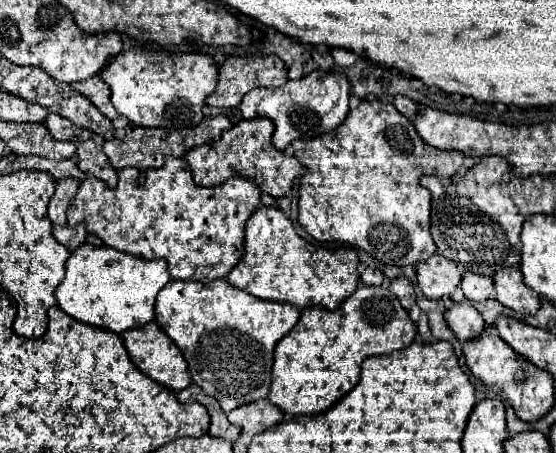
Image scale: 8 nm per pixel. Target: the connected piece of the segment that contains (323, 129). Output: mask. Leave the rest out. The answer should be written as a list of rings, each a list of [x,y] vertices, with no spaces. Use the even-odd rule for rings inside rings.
[[[314,70],[298,80],[290,80],[284,86],[278,88],[254,88],[250,90],[242,104],[240,112],[246,120],[256,118],[256,116],[266,116],[274,122],[276,130],[272,136],[272,144],[278,150],[284,150],[292,140],[312,140],[320,134],[326,134],[334,130],[338,124],[348,114],[348,98],[351,96],[351,84],[346,78],[346,74],[338,72],[324,72],[324,70]]]

